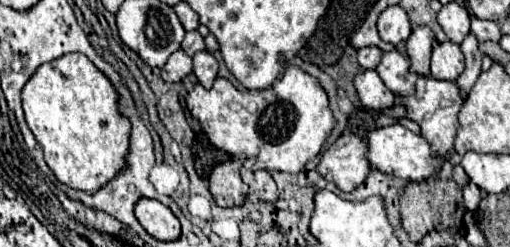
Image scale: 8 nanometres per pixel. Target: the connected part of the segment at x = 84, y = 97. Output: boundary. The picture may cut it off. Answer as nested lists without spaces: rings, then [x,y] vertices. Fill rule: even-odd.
[[[68,53],[42,63],[22,89],[22,109],[58,181],[94,193],[124,167],[130,123],[118,113],[112,83],[86,55]]]

